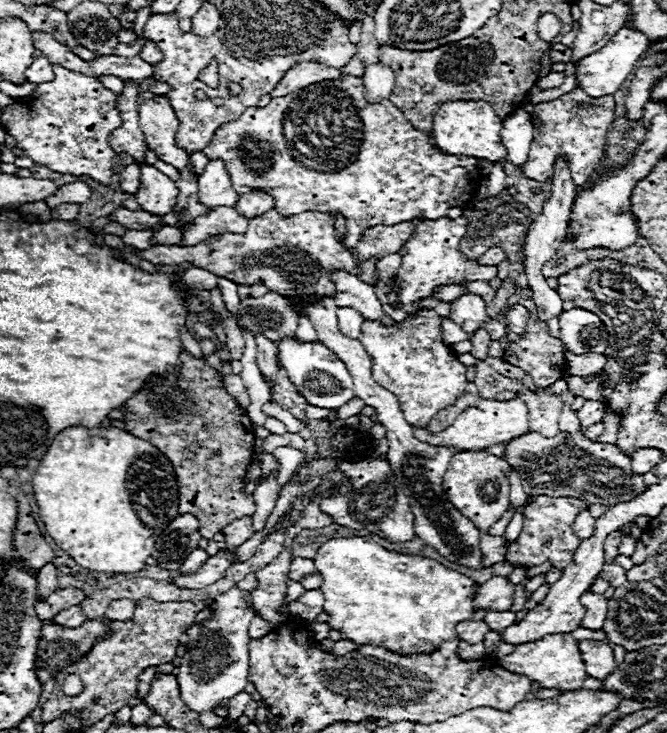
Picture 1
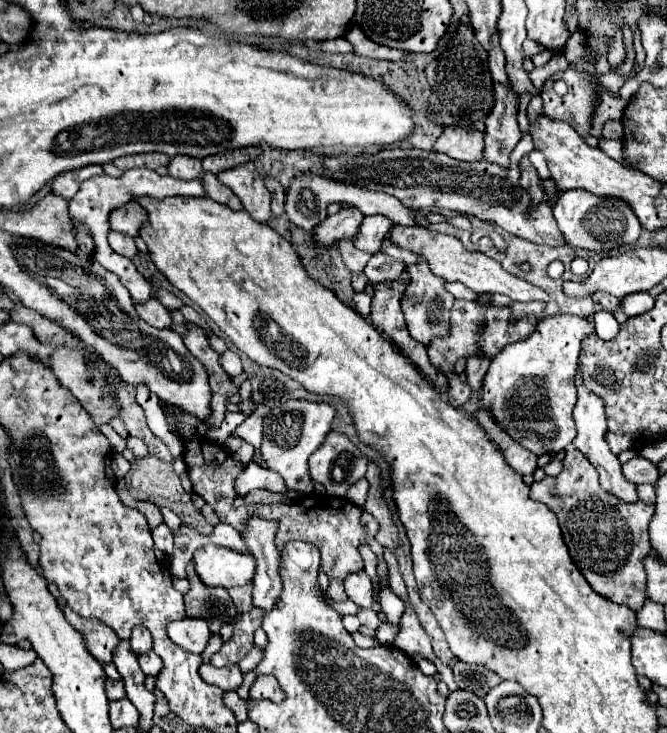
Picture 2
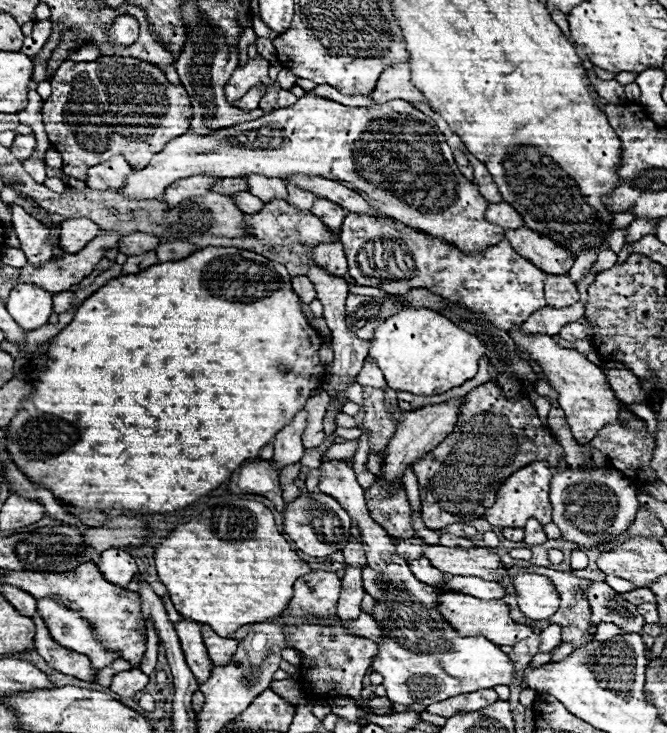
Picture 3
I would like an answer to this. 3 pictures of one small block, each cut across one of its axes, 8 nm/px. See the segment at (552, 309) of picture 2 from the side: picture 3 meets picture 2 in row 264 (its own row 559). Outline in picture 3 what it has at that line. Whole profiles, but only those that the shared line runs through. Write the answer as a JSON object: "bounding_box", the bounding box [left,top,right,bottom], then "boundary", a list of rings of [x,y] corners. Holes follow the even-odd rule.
{"bounding_box":[424,546,506,580],"boundary":[[[424,546],[424,556],[442,572],[452,576],[476,576],[482,580],[502,580],[506,576],[506,566],[492,548],[446,548],[446,546]]]}

